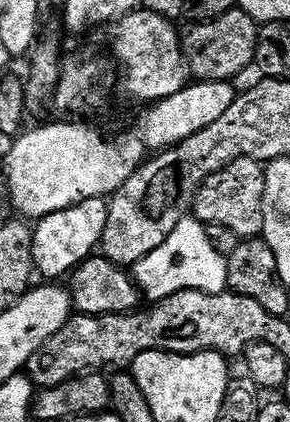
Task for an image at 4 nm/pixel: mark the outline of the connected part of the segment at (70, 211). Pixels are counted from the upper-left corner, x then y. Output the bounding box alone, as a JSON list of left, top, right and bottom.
[32,198,108,281]

